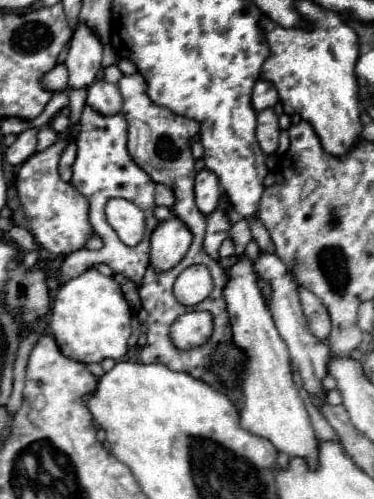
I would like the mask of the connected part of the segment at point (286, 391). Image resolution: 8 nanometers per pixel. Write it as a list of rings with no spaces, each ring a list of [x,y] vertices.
[[[241,257],[229,271],[229,281],[225,285],[225,299],[229,321],[233,325],[233,343],[247,351],[247,375],[243,375],[243,405],[241,405],[241,427],[253,435],[269,439],[279,451],[289,457],[301,457],[311,469],[319,461],[319,439],[313,431],[307,407],[299,397],[299,389],[291,377],[289,351],[277,327],[271,319],[271,313],[265,305],[265,299],[257,285],[257,273],[253,263]]]

